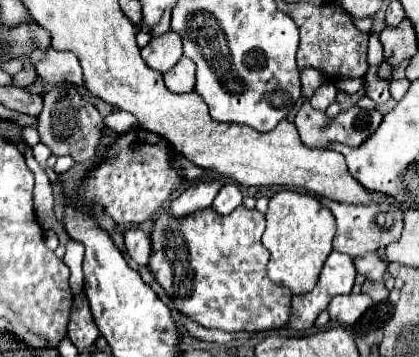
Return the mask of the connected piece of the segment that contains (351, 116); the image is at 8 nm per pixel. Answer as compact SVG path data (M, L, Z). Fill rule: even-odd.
M305 101L295 117L295 127L301 135L301 141L307 145L307 147L317 147L317 149L329 149L331 143L345 143L349 147L353 145L361 145L381 123L383 115L373 109L373 111L367 111L367 109L361 109L361 107L351 107L347 111L341 111L339 115L335 115L333 119L329 119L325 115L325 111L317 111L309 105L309 101Z

